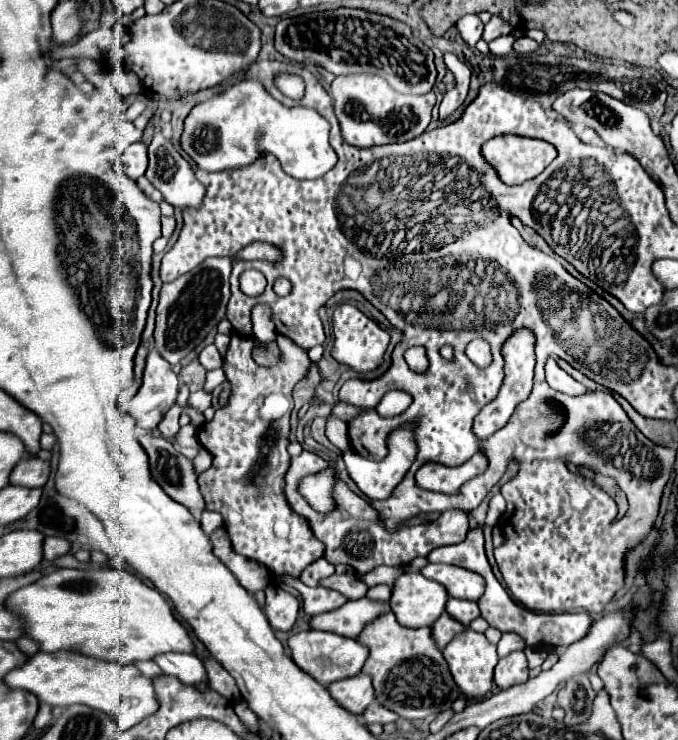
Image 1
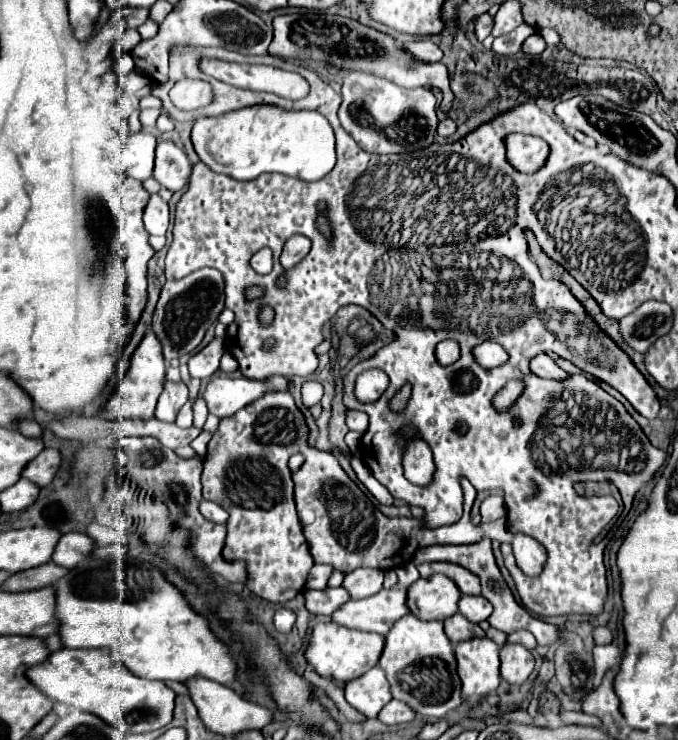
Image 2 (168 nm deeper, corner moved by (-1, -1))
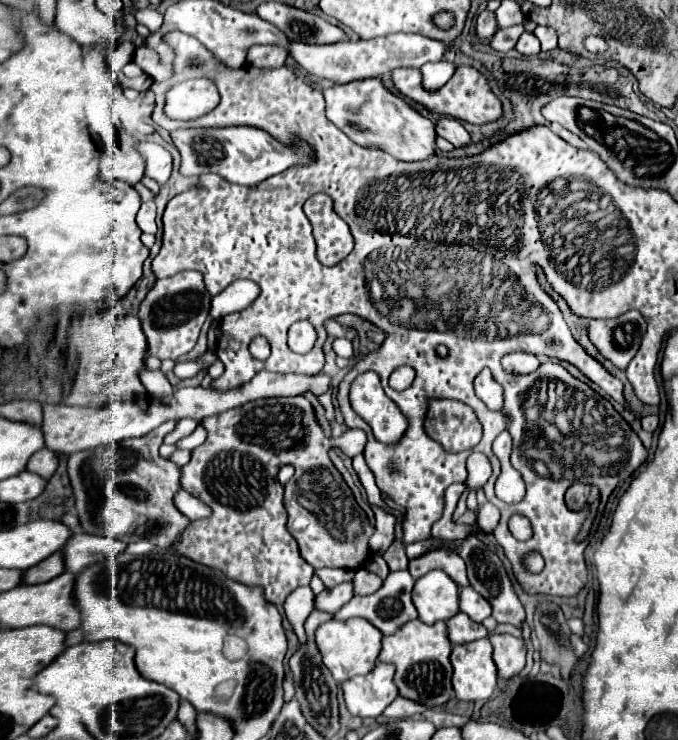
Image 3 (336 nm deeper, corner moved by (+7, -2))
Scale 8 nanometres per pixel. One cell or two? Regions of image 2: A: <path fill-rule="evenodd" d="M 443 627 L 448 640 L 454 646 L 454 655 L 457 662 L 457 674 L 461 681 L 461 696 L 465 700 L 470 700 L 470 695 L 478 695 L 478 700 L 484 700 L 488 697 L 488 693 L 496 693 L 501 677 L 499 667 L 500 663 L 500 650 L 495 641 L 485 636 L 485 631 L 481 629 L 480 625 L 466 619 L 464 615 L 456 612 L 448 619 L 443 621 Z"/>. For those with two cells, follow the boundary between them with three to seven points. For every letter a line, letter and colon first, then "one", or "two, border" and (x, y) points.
A: two, border (484, 636), (473, 636), (461, 640), (454, 646)

